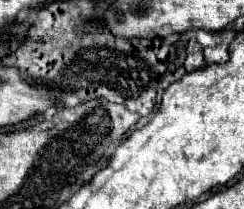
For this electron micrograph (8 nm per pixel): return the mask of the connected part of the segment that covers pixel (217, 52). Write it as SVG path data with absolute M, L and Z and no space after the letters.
M218 34L216 36L216 44L204 48L204 60L206 64L222 64L228 60L228 40Z

